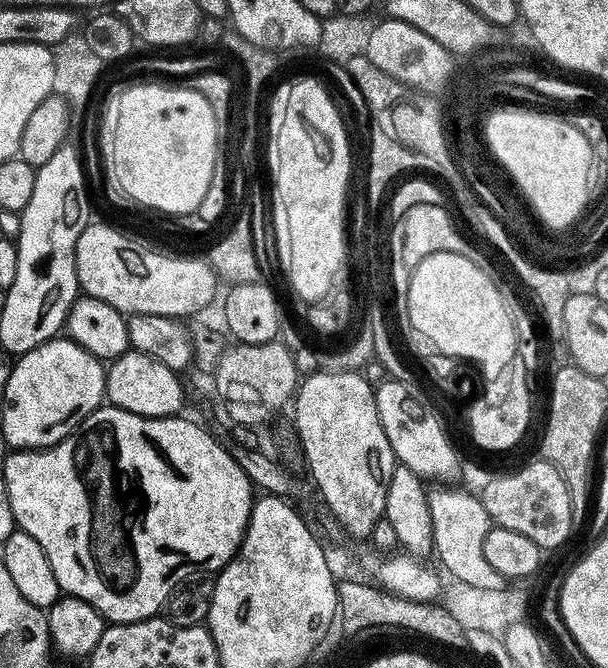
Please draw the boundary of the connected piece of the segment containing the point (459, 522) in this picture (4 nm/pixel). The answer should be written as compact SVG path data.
M436 486L428 494L430 522L434 526L435 559L438 558L439 566L446 567L460 581L475 589L502 590L506 586L506 577L486 562L486 534L493 523L484 501L479 495L471 496L460 488L452 487L456 486Z

